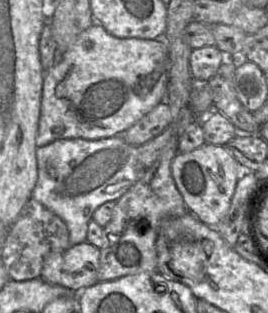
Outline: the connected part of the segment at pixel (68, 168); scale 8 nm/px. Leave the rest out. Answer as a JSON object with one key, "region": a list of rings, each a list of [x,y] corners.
{"region":[[[125,134],[97,140],[58,139],[37,147],[37,181],[31,198],[44,205],[65,222],[71,245],[87,242],[88,224],[96,209],[106,202],[117,201],[142,179],[146,169],[139,161],[138,147],[129,144],[125,139]]]}

